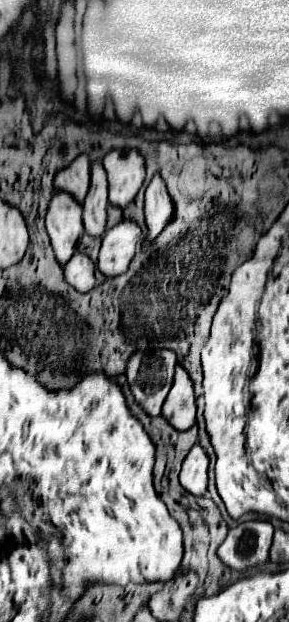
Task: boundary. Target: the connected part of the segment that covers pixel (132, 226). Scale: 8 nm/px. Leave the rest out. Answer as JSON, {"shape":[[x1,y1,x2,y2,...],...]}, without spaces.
{"shape":[[121,219,115,227,111,227,99,251,99,269,107,277,115,277,127,271,131,259,135,257,135,249,143,239,141,227,133,219]]}

